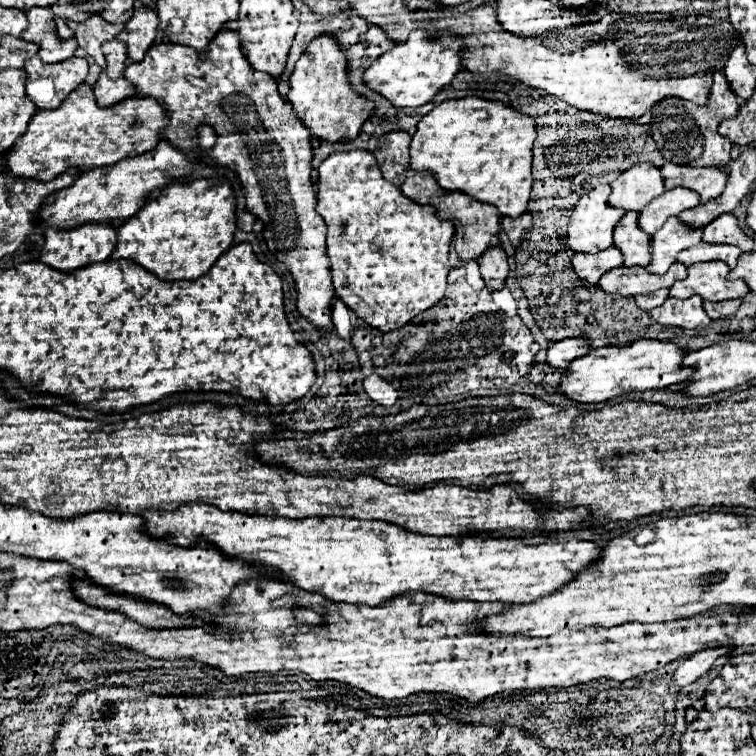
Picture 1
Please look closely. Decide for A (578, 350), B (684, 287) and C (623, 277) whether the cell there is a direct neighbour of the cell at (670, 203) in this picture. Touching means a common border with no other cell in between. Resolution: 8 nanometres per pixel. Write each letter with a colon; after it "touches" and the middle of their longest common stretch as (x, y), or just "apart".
A: apart
B: apart
C: apart

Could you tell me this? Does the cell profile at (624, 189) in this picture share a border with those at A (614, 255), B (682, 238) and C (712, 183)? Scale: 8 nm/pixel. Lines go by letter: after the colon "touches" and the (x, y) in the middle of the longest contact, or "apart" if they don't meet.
A: apart
B: apart
C: touches (663, 179)

